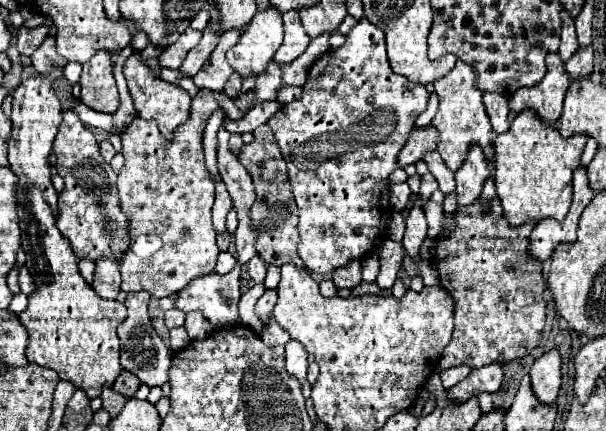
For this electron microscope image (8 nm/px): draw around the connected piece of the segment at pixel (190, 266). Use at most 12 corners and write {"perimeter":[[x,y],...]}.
{"perimeter":[[193,98],[165,142],[123,130],[121,290],[165,298],[215,270],[215,182]]}

